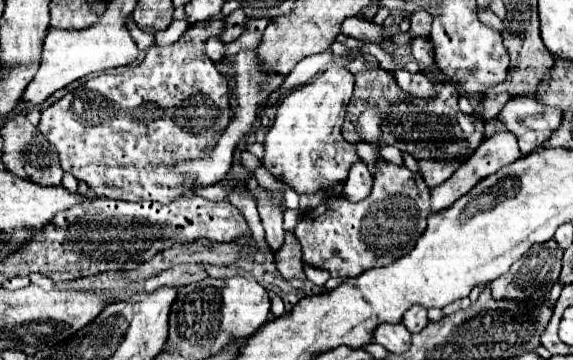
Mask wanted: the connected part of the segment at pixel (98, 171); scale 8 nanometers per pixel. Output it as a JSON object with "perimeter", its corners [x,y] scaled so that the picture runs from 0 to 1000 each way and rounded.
{"perimeter":[[[387,53],[339,64],[314,114],[293,131],[269,125],[258,136],[244,186],[220,192],[216,203],[175,203],[73,308],[66,353],[73,375],[98,403],[108,469],[129,486],[136,503],[154,508],[171,547],[300,564],[318,536],[332,531],[342,497],[339,486],[307,481],[307,453],[349,442],[366,425],[377,408],[387,364],[405,336],[394,214],[377,197],[373,175],[356,147],[360,114],[384,97],[391,75],[394,64]]]}

